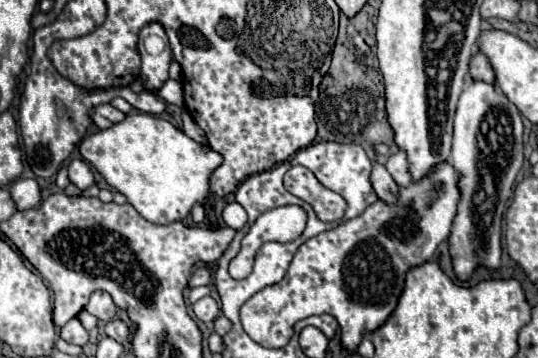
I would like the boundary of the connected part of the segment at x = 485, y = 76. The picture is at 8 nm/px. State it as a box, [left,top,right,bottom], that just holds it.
[471,53,495,83]

